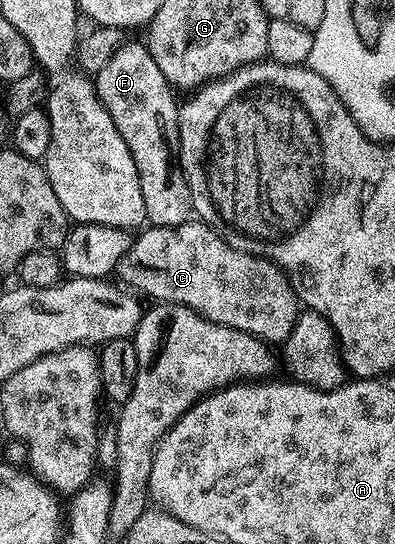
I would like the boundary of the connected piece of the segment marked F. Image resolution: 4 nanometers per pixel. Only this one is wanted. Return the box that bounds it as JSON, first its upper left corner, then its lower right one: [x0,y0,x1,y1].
[94,44,192,227]

